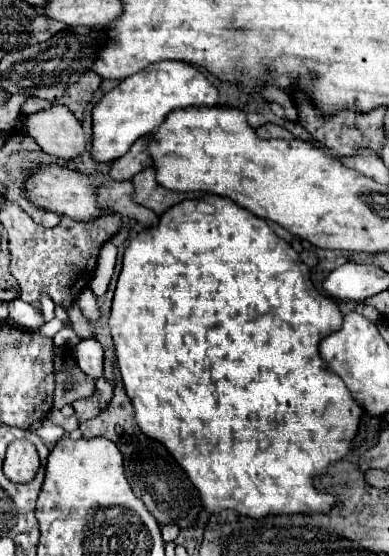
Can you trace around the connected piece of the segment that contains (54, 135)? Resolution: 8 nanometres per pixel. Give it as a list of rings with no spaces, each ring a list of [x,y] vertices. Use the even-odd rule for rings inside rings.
[[[53,105],[41,113],[25,119],[21,117],[17,127],[25,129],[37,141],[37,145],[53,157],[75,159],[87,151],[81,123],[65,105]]]

